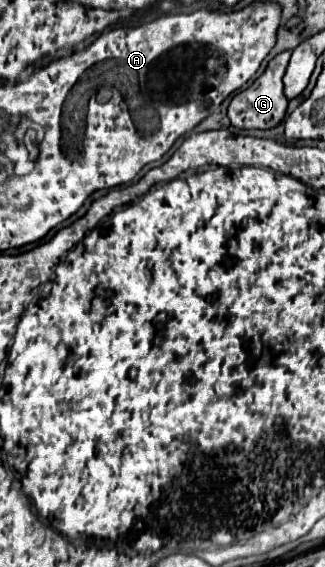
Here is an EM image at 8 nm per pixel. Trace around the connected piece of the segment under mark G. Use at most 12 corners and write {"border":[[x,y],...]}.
{"border":[[292,51],[278,53],[228,117],[238,129],[270,129],[284,117],[282,77]]}

